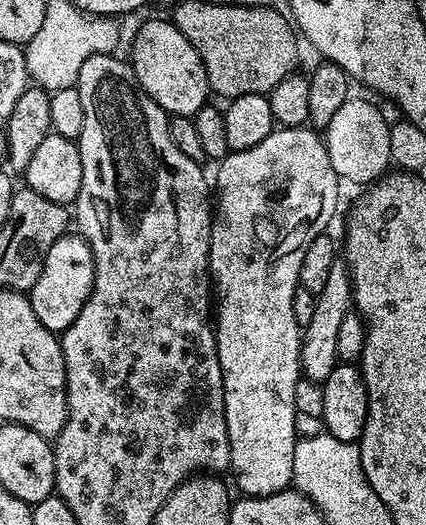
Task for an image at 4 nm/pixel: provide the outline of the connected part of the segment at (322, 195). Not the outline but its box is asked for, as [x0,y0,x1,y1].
[209,126,340,496]

